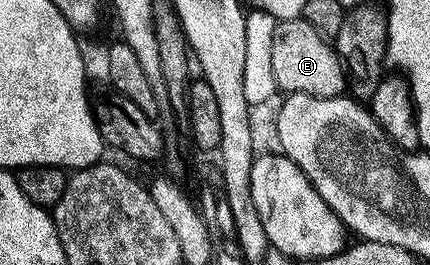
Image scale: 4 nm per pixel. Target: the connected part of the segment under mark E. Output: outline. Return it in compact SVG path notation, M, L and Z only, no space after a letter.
M307 20L282 21L278 24L271 65L275 67L275 83L282 94L302 93L331 99L346 92L347 74L336 48Z

